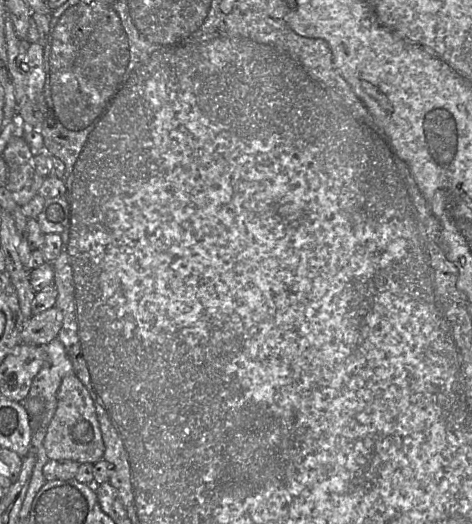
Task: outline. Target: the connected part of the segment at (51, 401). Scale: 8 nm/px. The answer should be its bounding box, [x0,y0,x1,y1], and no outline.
[28,339,75,426]

